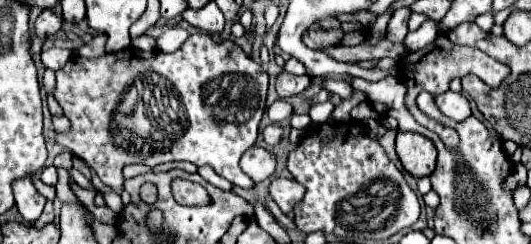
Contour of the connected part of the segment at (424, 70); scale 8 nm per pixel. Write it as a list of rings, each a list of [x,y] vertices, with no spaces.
[[[440,34],[434,40],[434,44],[422,48],[418,52],[408,52],[398,62],[398,70],[400,70],[400,80],[404,76],[404,84],[408,88],[408,96],[406,96],[407,109],[420,125],[437,133],[444,144],[450,148],[458,147],[459,138],[457,132],[453,128],[434,121],[419,110],[416,104],[418,88],[430,92],[432,96],[438,96],[438,94],[442,94],[442,92],[448,90],[448,86],[450,86],[450,82],[454,78],[460,78],[460,76],[466,76],[466,74],[476,74],[490,88],[498,88],[504,82],[504,78],[508,76],[508,66],[506,64],[502,64],[502,62],[498,62],[494,58],[488,58],[484,52],[480,52],[476,48],[470,48],[470,46],[454,46],[454,44],[450,44],[450,40],[444,34]]]

